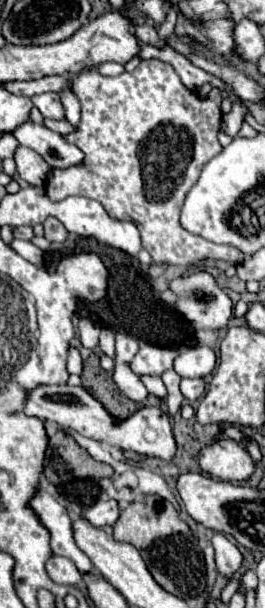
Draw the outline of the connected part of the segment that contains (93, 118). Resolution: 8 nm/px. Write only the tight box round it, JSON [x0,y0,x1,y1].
[46,59,244,267]

